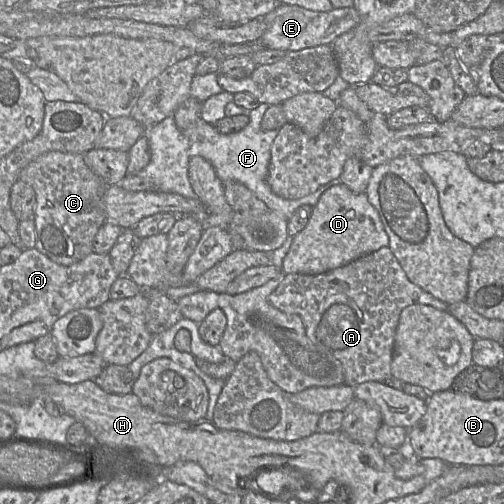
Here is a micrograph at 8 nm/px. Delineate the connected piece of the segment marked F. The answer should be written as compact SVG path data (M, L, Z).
M260 103L259 106L248 111L248 124L234 134L221 134L214 125L208 124L202 118L196 125L183 134L177 127L172 116L165 118L160 123L146 129L145 136L150 148L150 162L138 172L136 176L149 180L154 191L176 193L185 198L199 199L193 190L189 175L189 159L193 156L201 156L214 167L218 178L224 184L226 181L236 181L245 185L254 195L262 200L267 207L289 220L295 211L303 205L313 205L330 185L341 184L340 177L321 186L314 193L303 198L289 200L276 195L268 184L268 167L271 158L271 146L277 137L279 130L264 131L261 122L270 105Z

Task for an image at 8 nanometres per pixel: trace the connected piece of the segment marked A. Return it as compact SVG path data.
M388 246L326 273L286 274L268 301L286 314L300 316L309 340L340 361L344 384L353 388L367 381L386 383L392 377L395 335L405 307L425 304L448 310L447 303L409 280Z

